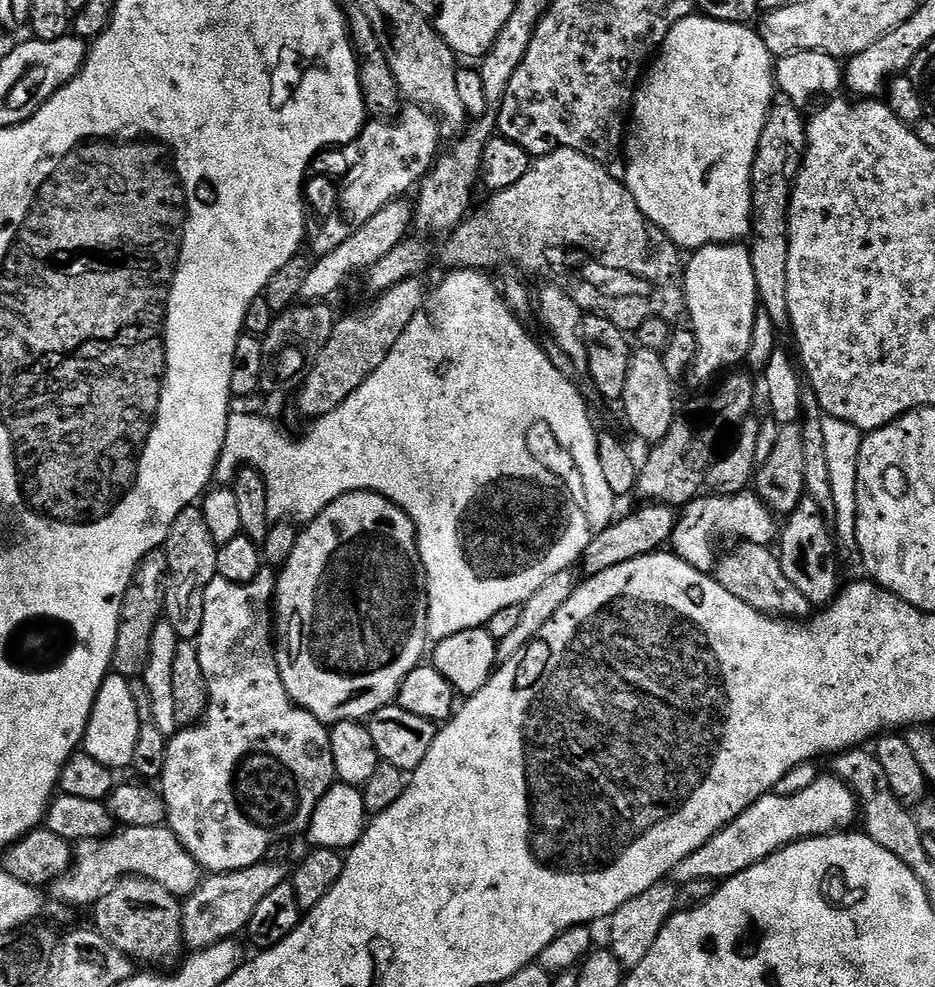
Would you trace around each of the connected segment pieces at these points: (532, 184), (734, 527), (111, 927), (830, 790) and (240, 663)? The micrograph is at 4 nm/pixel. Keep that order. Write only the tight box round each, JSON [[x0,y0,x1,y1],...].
[[440,148,687,334],[670,490,778,573],[94,877,186,970],[682,774,858,882],[158,567,336,874]]

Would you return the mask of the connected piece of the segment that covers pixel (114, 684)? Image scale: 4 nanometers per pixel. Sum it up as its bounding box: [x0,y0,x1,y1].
[83,673,141,768]

